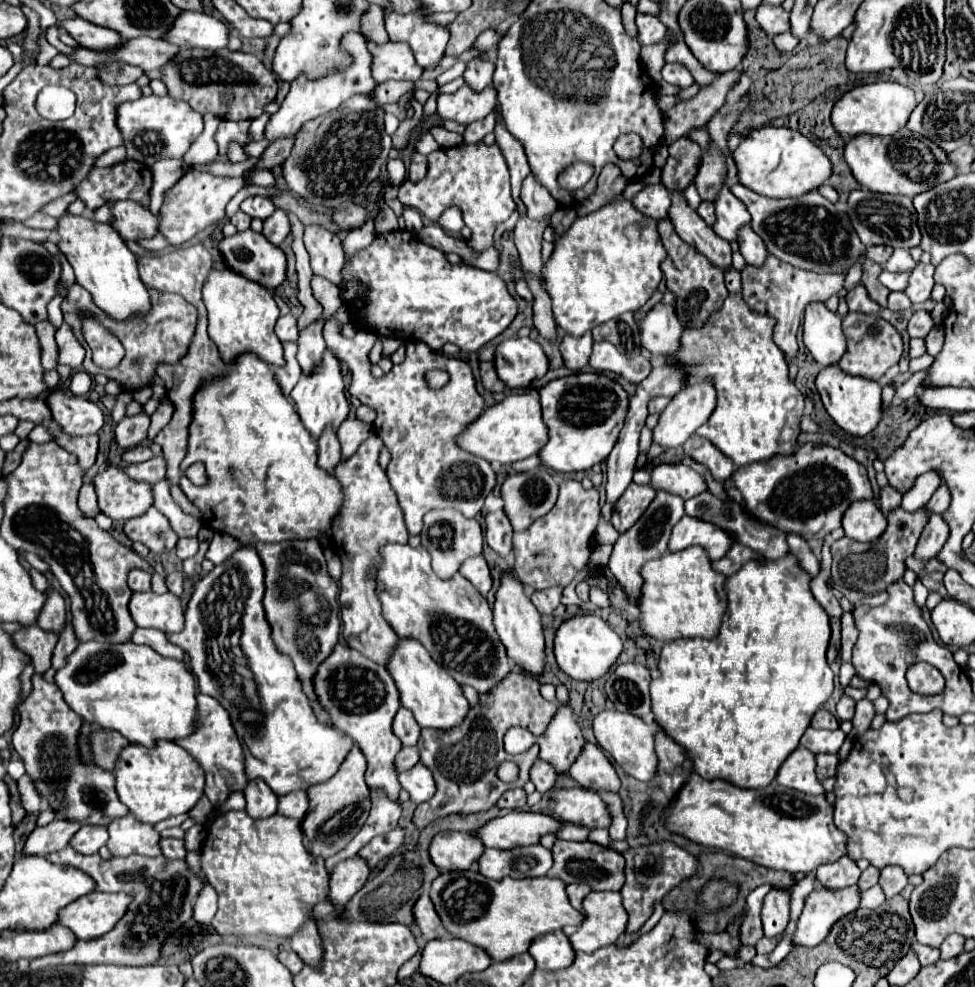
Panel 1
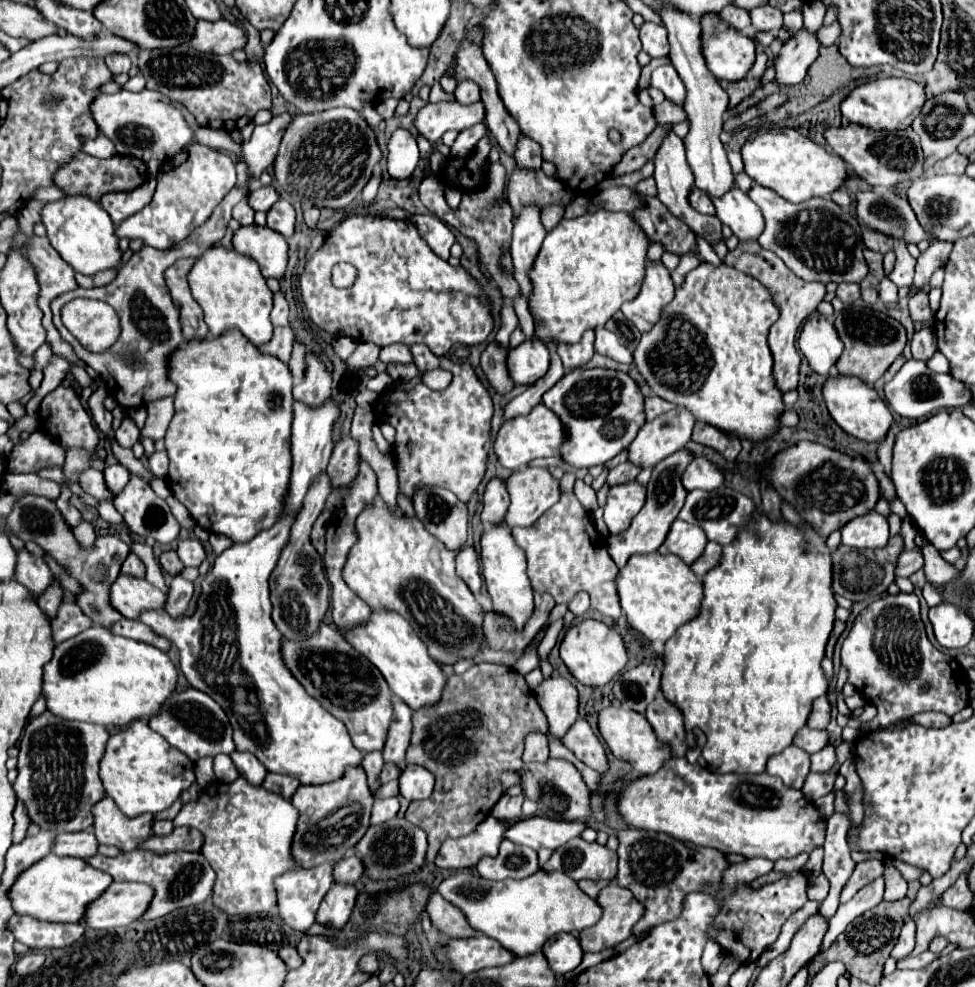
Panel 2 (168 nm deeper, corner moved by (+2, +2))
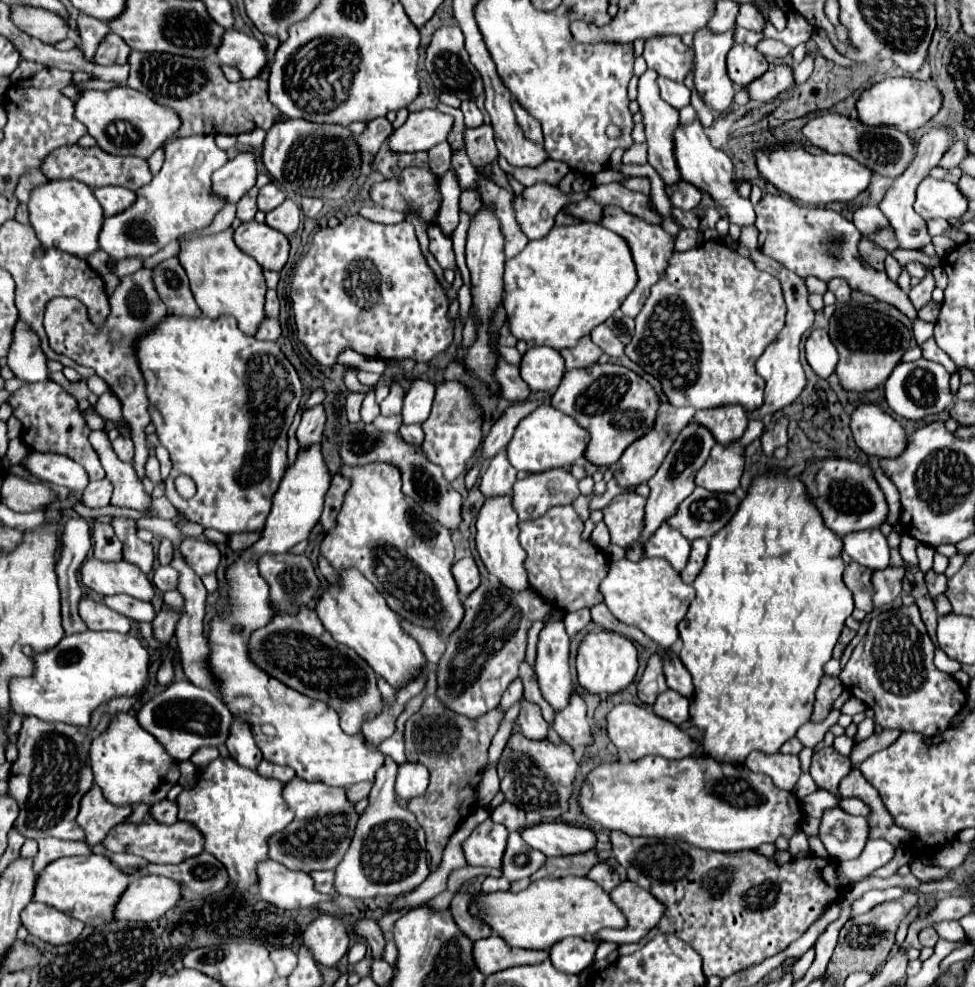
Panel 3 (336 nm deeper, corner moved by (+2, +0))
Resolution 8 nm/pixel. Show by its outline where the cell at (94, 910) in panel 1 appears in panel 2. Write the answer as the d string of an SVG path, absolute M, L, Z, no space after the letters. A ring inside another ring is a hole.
M114 882L88 906L82 922L92 930L110 930L138 920L152 900L152 888L138 882Z

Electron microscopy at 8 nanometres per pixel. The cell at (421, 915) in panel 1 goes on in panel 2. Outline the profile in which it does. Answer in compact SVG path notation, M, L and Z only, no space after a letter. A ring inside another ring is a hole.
M434 892L428 898L426 914L430 916L432 926L444 936L444 938L470 938L476 932L470 928L464 914L454 908L450 902L446 902L438 892Z

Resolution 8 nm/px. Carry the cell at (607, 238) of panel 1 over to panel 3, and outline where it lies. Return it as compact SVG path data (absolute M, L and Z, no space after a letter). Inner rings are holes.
M580 222L572 226L554 226L544 238L530 240L528 246L506 260L504 300L506 320L512 336L524 340L528 348L550 346L556 350L572 348L578 340L602 322L606 322L636 286L636 268L624 238L600 228L600 224Z

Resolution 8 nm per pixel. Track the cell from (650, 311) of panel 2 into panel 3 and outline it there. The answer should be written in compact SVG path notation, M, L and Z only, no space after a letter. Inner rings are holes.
M604 206L604 216L600 218L598 224L604 226L604 228L608 228L608 230L612 230L612 232L616 232L618 236L622 236L622 238L626 240L630 252L632 252L632 258L634 258L634 264L636 264L636 274L638 274L638 284L636 284L636 288L632 290L632 294L626 296L624 304L620 306L620 310L622 310L626 316L634 318L634 316L640 312L644 300L648 298L650 286L658 282L660 272L666 268L668 258L670 258L672 252L674 252L674 236L670 236L662 226L658 226L658 224L648 224L646 220L640 220L638 216L632 216L630 212L624 212L622 208L616 208L616 206Z

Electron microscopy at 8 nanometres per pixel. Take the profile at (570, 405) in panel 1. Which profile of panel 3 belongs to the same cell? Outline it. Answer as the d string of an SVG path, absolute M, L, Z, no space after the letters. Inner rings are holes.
M594 364L568 370L552 396L552 406L576 418L576 422L590 432L586 458L596 466L612 466L632 442L654 428L660 398L636 372L618 364Z

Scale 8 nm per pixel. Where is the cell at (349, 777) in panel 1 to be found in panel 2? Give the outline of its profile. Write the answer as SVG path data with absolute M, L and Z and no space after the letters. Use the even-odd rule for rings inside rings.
M350 766L342 778L336 782L320 786L298 786L292 796L292 804L300 810L298 828L292 840L292 856L298 866L314 868L318 864L340 860L344 852L354 846L368 830L368 820L372 812L374 798L366 784L366 774L362 766ZM338 810L356 810L356 812L338 812Z

